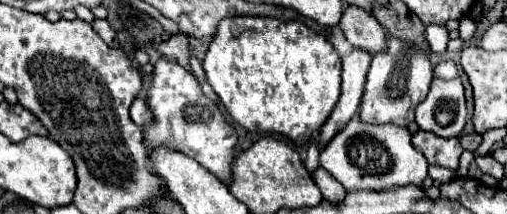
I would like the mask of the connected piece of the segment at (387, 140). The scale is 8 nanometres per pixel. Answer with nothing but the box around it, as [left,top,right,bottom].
[321,115,427,191]

